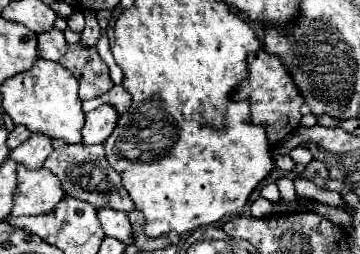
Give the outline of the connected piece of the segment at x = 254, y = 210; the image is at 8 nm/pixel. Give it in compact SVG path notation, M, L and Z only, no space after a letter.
M256 198L252 204L250 204L250 214L254 218L266 218L270 216L274 210L272 210L272 202L264 200L264 198Z

